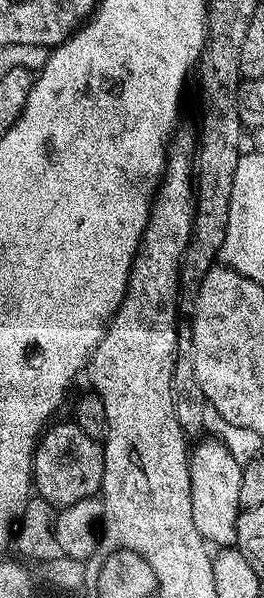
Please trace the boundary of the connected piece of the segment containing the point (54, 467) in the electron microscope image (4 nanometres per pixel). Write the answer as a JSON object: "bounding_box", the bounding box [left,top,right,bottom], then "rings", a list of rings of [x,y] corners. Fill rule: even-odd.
{"bounding_box":[32,422,103,508],"rings":[[[75,422],[55,424],[45,431],[35,450],[32,484],[39,497],[55,508],[61,508],[91,498],[101,489],[103,445],[84,433]]]}

